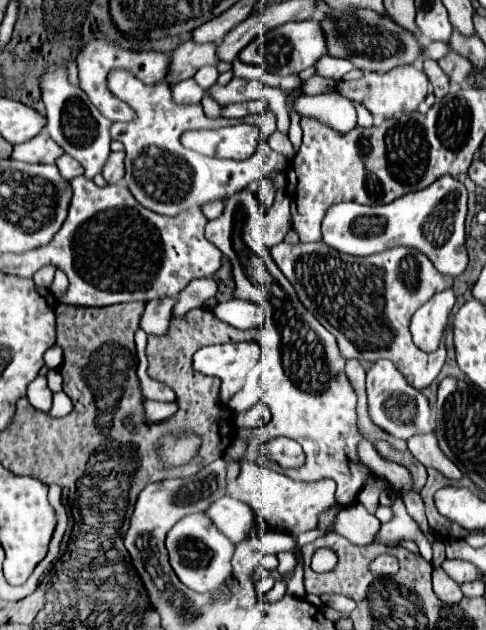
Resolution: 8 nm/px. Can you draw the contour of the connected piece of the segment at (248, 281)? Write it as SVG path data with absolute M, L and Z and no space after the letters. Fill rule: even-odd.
M248 187L224 199L224 211L220 217L208 221L206 237L232 261L232 275L236 283L236 299L248 299L260 305L266 313L264 323L264 351L260 357L262 365L262 387L268 405L272 405L272 421L264 427L246 433L248 439L248 461L256 461L274 471L288 473L296 481L320 481L324 477L336 481L336 505L318 517L316 529L330 533L336 515L358 501L360 491L376 481L376 475L360 461L358 443L366 437L358 429L356 415L356 393L344 373L346 359L342 357L336 339L328 333L314 315L300 303L292 283L274 265L270 251L250 239L250 225L262 219L264 209ZM288 437L302 445L306 453L304 465L298 469L284 469L278 463L264 459L260 447L266 439Z

